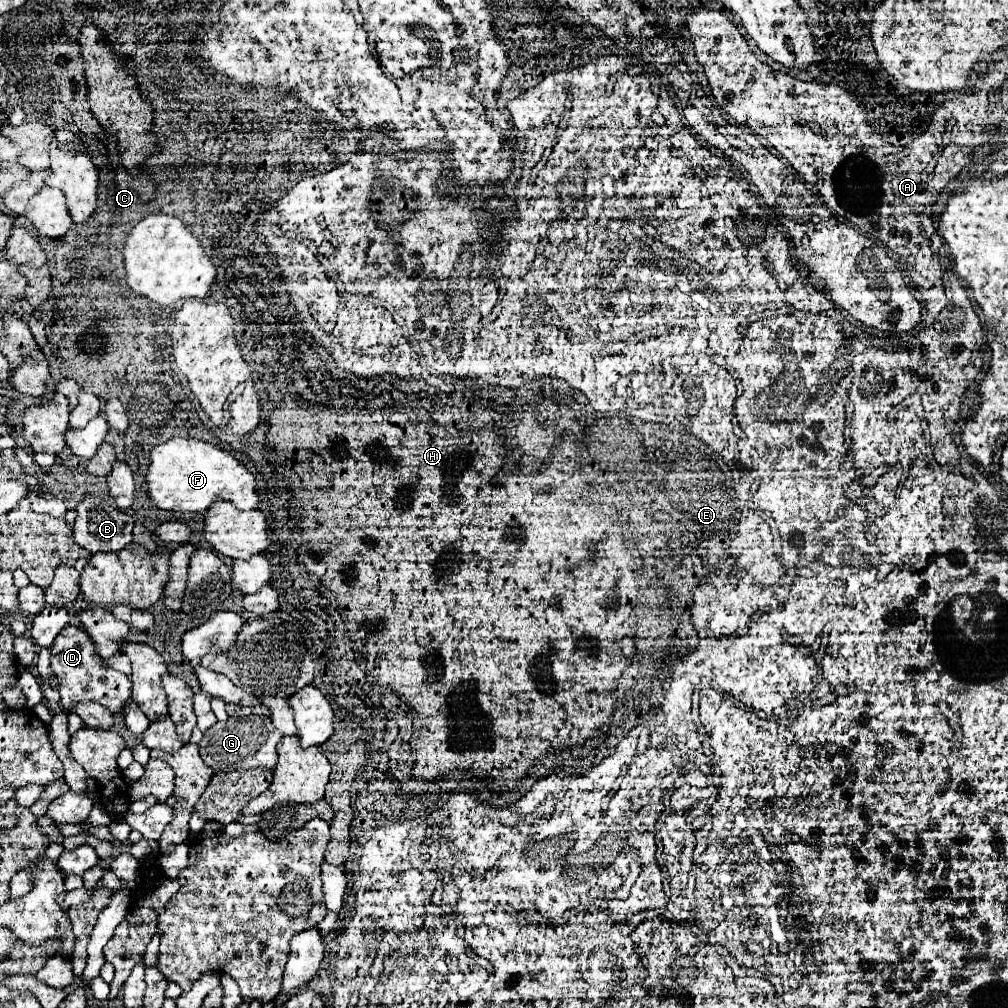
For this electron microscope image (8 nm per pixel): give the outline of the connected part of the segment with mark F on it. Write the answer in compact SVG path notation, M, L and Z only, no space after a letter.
M173 437L155 445L149 453L149 467L145 471L147 495L159 509L199 513L215 501L231 501L241 511L257 509L259 495L255 491L255 477L231 453L197 439Z

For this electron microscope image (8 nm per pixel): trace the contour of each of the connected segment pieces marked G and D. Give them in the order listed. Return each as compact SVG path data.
M263 715L249 717L229 717L227 721L215 723L211 729L203 733L199 741L199 755L207 767L233 771L233 769L273 769L277 765L277 743L281 733L271 725L271 721Z
M67 625L61 629L61 633L55 637L51 647L51 669L59 679L59 693L61 693L61 705L71 711L75 703L101 703L111 713L123 711L123 707L129 703L131 697L131 681L127 675L117 673L113 669L105 669L101 665L101 657L97 655L89 635L75 625Z

